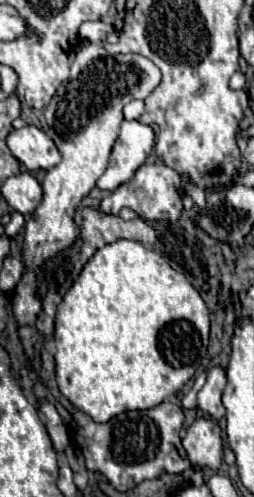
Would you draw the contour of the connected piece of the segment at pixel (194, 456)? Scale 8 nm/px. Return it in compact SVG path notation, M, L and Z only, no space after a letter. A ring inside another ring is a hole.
M196 419L182 439L186 455L196 469L218 471L222 465L220 427L212 419Z

